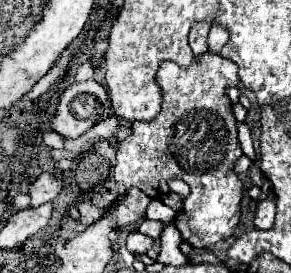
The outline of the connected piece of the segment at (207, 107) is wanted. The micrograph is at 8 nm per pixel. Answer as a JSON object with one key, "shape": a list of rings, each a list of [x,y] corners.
{"shape":[[[212,53],[194,57],[190,67],[164,61],[156,73],[156,83],[162,89],[160,115],[150,121],[132,123],[132,135],[128,135],[116,151],[116,165],[112,169],[114,179],[124,185],[124,189],[136,187],[149,197],[151,181],[159,186],[174,177],[184,179],[190,185],[190,195],[176,215],[174,225],[186,243],[194,249],[204,249],[228,239],[240,219],[244,189],[232,165],[242,155],[242,149],[230,99],[224,93],[228,85],[238,85],[236,65]]]}

